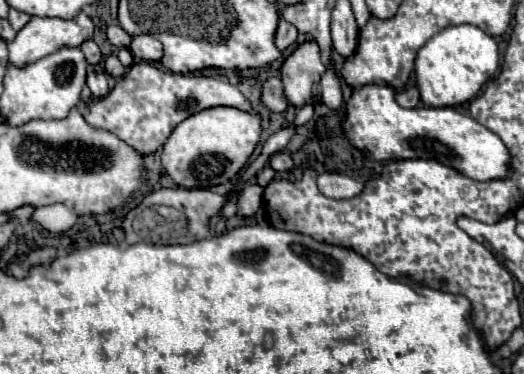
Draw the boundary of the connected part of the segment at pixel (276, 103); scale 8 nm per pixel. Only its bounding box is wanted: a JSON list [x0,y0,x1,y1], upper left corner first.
[260,76,288,112]

